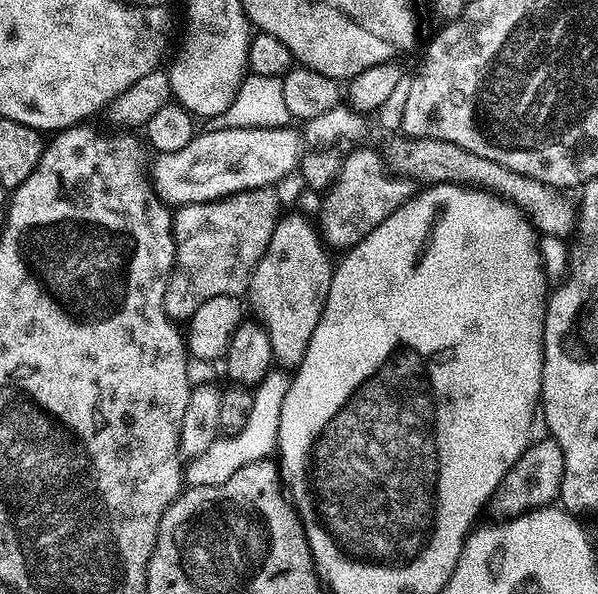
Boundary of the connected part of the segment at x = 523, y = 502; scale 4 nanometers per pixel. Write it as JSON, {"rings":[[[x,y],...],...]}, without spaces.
{"rings":[[[550,437],[532,442],[523,451],[523,456],[511,466],[509,473],[501,477],[501,485],[491,494],[489,515],[495,521],[518,519],[520,515],[527,515],[530,511],[540,511],[543,507],[550,507],[559,499],[559,490],[563,480],[565,457],[561,453],[561,445]]]}

